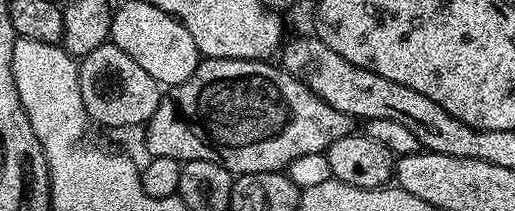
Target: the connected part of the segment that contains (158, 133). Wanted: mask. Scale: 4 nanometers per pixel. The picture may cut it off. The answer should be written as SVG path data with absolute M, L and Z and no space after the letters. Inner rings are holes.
M209 57L200 60L198 67L195 68L194 75L185 84L172 85L160 96L157 111L153 111L153 115L147 120L145 126L148 154L151 157L172 157L180 161L180 163L184 161L217 163L221 167L225 167L232 175L260 173L261 171L278 173L286 170L287 166L293 163L293 159L301 159L301 155L326 153L330 145L337 143L337 139L341 139L353 131L352 117L337 111L337 107L329 107L329 103L325 103L325 99L321 99L316 93L309 91L309 87L305 87L305 83L298 81L295 76L288 73L286 69L278 64L275 64L276 66L271 64L275 63L270 60L246 61L245 59L229 59L228 57Z

